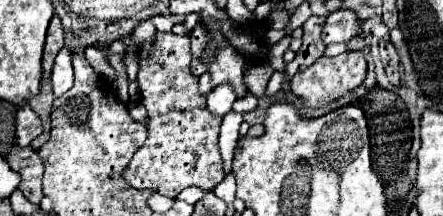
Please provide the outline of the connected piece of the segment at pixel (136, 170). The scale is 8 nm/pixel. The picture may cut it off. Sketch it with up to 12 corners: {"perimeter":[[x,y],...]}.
{"perimeter":[[187,36],[141,44],[149,136],[125,180],[175,198],[223,180]]}

